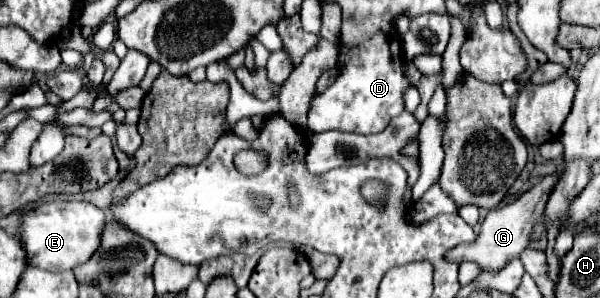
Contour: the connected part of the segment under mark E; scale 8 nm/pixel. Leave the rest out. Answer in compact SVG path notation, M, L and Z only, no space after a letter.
M52 201L24 213L20 225L20 239L26 247L32 267L46 271L72 271L76 265L86 263L100 247L100 233L106 223L102 209L84 201Z

